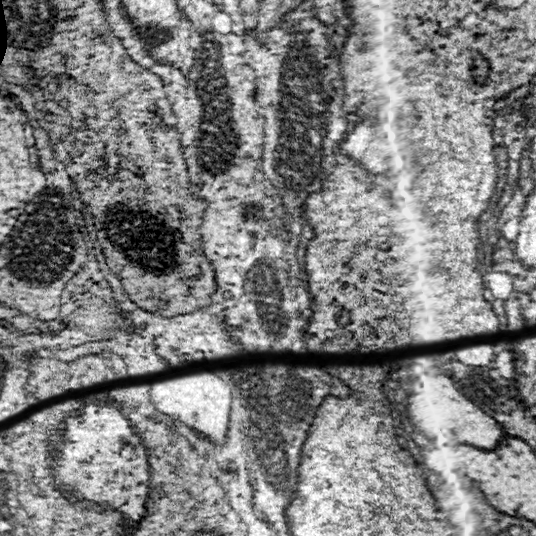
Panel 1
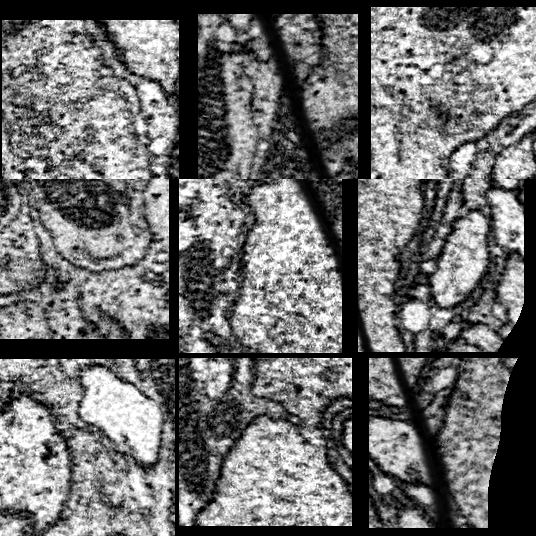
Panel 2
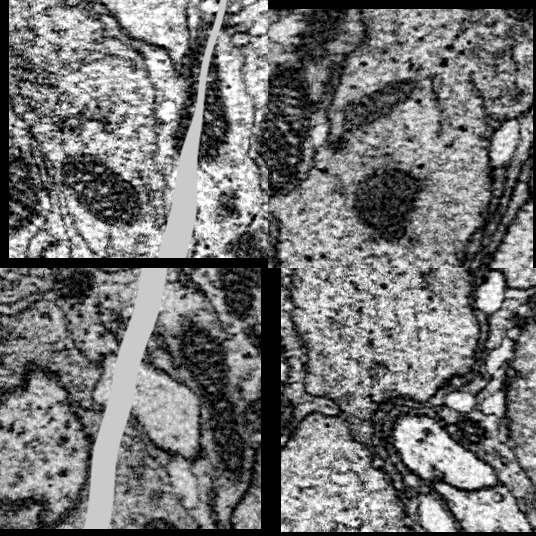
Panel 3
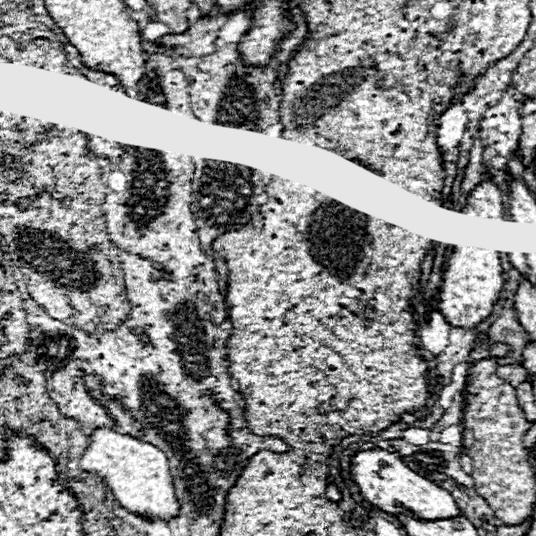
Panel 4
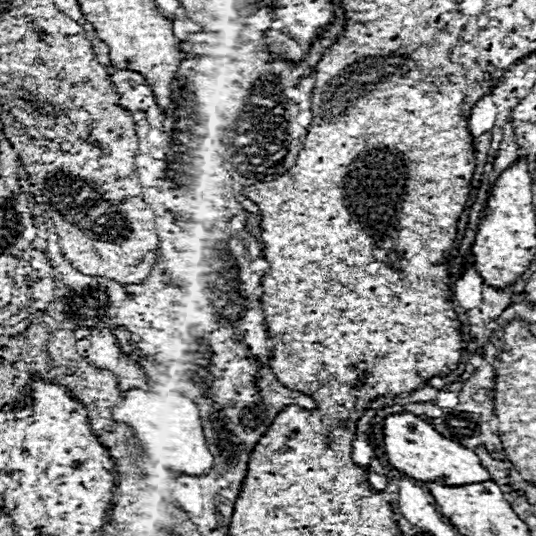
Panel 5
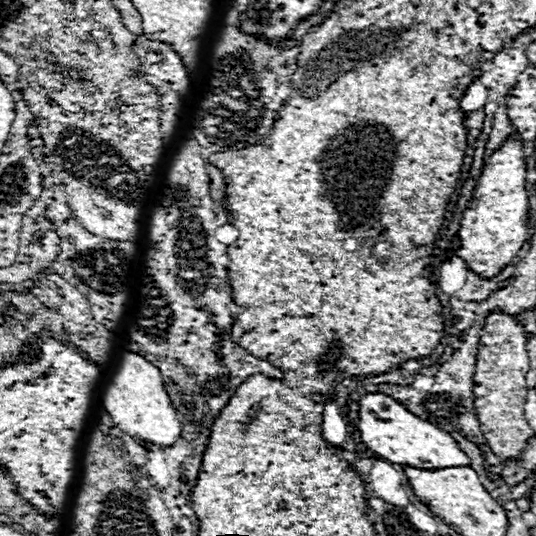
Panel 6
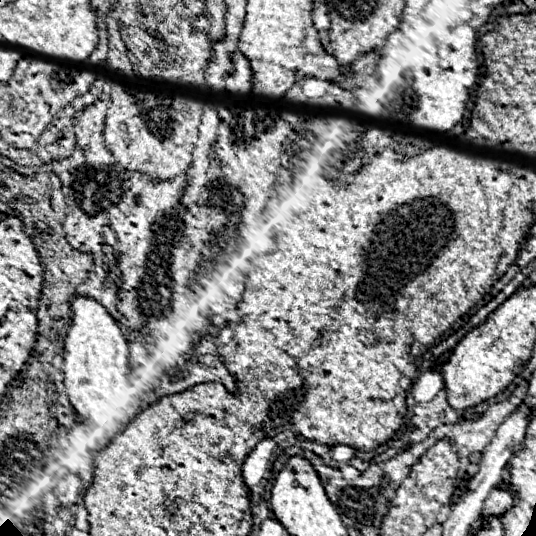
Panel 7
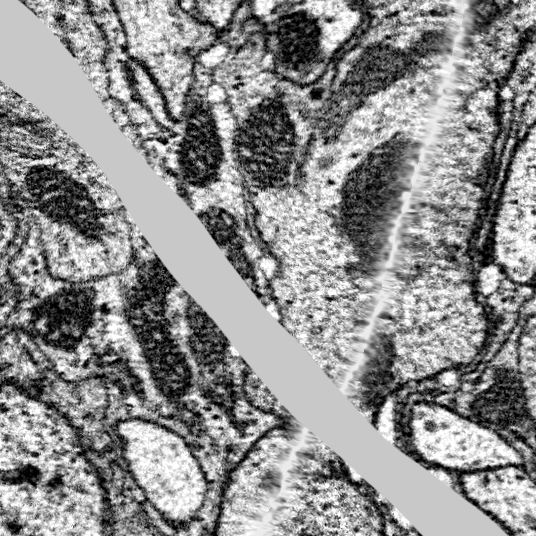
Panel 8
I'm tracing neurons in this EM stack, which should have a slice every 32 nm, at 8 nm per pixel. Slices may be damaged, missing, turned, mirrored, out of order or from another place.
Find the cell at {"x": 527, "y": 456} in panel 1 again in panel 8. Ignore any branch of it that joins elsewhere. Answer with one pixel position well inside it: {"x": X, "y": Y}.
{"x": 530, "y": 514}

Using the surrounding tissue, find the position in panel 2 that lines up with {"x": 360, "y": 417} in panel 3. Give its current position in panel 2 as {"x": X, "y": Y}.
{"x": 312, "y": 420}

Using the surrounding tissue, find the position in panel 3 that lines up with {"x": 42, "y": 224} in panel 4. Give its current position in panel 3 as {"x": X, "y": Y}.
{"x": 84, "y": 146}

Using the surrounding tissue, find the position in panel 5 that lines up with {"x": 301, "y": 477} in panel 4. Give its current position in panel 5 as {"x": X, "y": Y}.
{"x": 328, "y": 439}

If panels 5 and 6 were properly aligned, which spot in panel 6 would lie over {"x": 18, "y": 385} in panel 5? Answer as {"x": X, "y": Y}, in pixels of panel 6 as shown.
{"x": 29, "y": 347}

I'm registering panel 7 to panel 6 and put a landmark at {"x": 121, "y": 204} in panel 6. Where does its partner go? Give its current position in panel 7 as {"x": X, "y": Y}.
{"x": 146, "y": 138}

